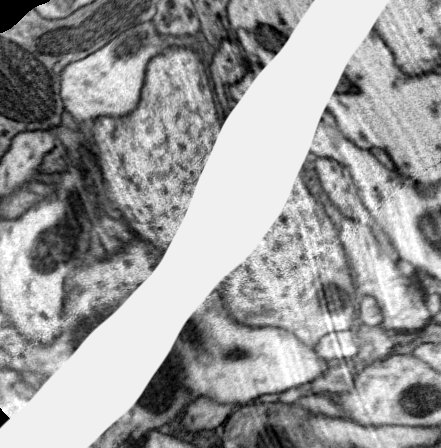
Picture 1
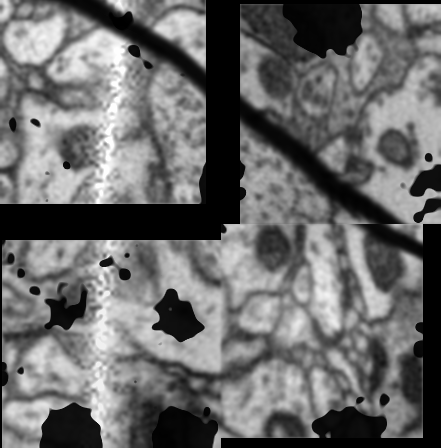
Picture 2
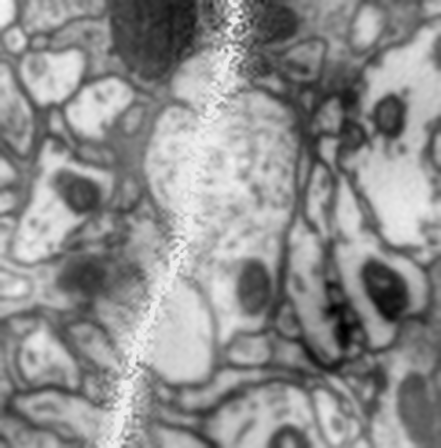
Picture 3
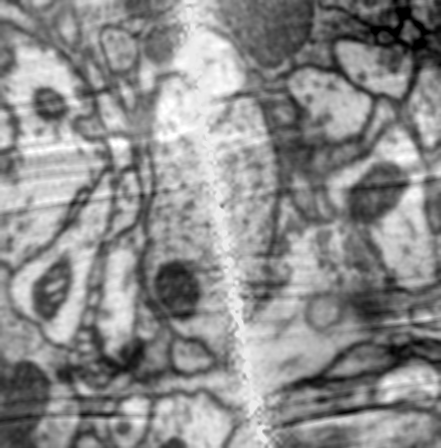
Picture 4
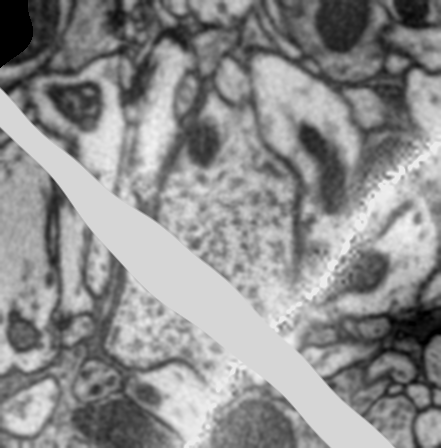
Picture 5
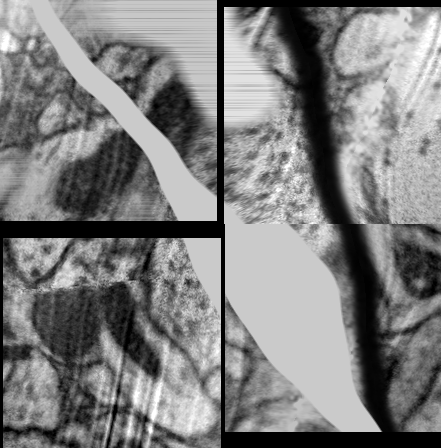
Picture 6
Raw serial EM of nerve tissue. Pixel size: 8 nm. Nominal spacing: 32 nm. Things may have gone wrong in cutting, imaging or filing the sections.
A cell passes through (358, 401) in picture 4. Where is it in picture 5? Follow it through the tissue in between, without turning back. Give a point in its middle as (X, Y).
(396, 62)

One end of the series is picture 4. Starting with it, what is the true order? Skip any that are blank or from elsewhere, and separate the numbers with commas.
4, 3, 2, 1, 5, 6

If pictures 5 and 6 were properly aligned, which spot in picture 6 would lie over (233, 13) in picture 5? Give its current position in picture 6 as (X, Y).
(247, 421)

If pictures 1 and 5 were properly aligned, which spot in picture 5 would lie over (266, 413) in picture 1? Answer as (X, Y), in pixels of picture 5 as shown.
(324, 56)

